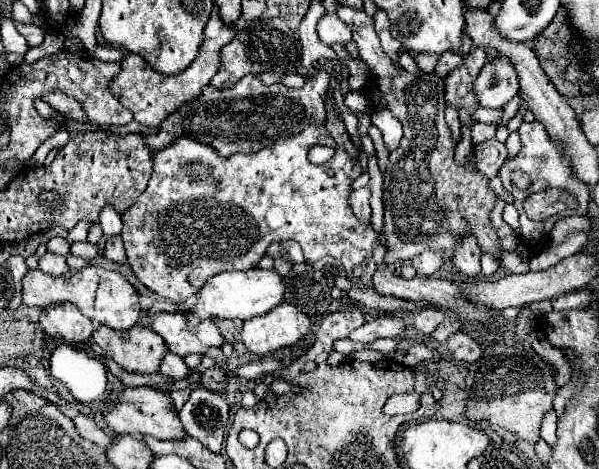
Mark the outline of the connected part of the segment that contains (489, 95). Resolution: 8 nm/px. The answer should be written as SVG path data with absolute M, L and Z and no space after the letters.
M499 58L493 64L485 64L481 68L481 72L479 72L479 78L473 84L473 90L475 90L477 100L479 100L481 106L485 106L485 108L501 108L501 106L505 106L519 92L519 76L517 76L517 72L513 68L513 62L505 60L505 58L503 60Z

